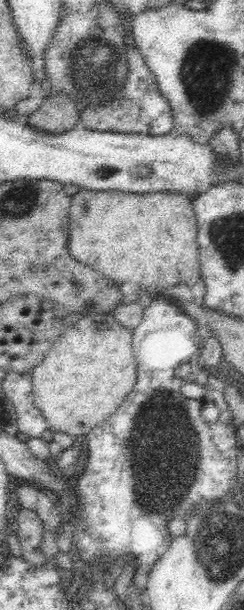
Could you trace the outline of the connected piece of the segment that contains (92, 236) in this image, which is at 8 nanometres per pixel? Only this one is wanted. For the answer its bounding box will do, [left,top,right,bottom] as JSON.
[69,189,200,290]

